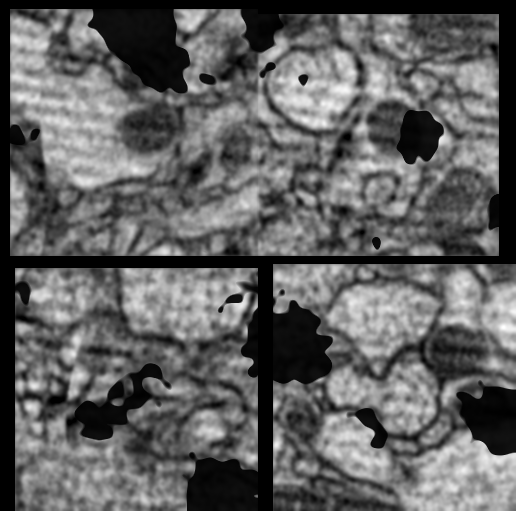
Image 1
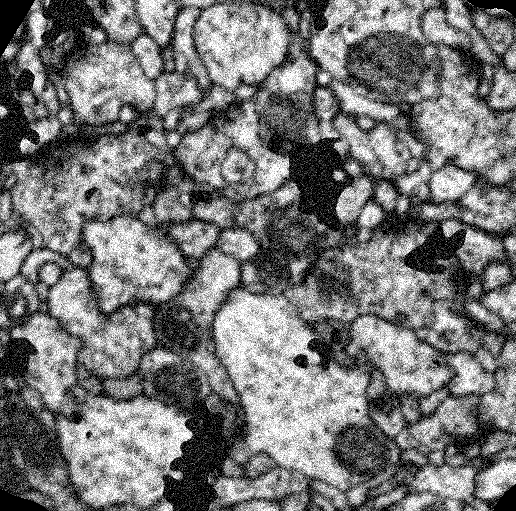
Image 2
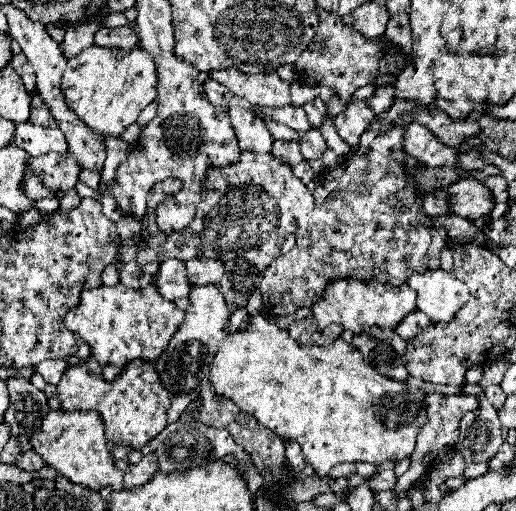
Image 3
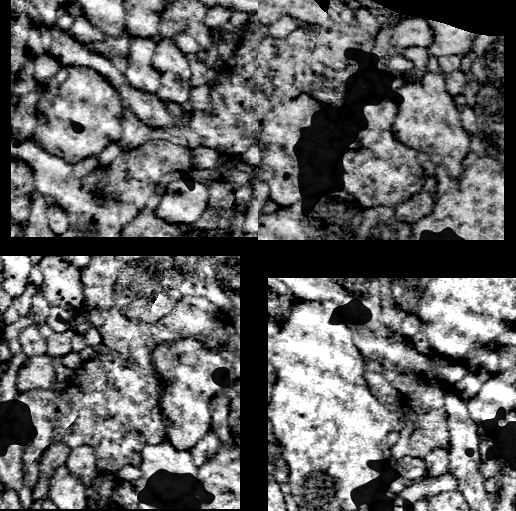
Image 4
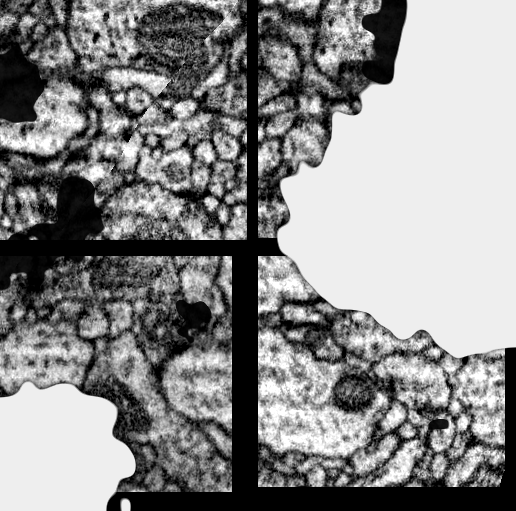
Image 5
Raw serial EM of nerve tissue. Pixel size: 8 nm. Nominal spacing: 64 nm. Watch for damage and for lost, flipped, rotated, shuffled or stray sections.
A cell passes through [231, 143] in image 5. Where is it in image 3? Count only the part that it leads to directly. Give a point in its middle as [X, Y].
[314, 110]

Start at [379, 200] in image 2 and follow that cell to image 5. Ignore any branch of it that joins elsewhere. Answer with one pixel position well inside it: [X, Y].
[222, 172]

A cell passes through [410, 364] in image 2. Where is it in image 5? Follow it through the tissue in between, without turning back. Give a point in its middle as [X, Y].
[267, 277]

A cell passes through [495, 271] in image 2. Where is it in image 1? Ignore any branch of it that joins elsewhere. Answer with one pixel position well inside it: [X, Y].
[167, 434]

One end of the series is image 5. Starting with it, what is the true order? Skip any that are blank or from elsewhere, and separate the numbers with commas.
5, 4, 3, 1, 2

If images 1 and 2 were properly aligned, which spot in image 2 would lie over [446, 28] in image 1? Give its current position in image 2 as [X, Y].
[382, 71]

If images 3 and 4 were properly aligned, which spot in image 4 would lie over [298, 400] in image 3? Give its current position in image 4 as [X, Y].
[332, 385]

